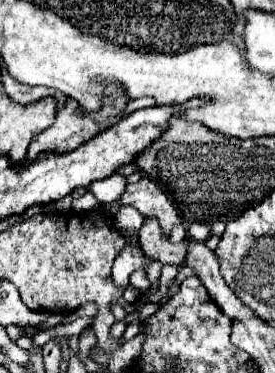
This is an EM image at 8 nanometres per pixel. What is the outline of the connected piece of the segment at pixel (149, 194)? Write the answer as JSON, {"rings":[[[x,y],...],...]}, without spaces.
{"rings":[[[143,176],[135,184],[127,184],[119,202],[123,206],[137,208],[145,220],[159,220],[161,232],[165,236],[169,236],[171,230],[183,222],[169,196],[147,176]]]}

